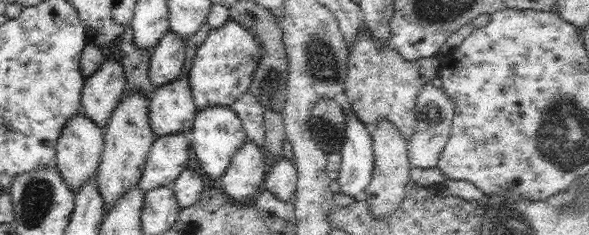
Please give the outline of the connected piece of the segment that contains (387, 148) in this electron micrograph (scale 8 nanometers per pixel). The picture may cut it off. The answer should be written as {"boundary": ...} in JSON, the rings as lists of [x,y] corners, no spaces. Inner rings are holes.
{"boundary":[[[381,119],[376,129],[371,130],[372,147],[374,152],[374,167],[372,179],[361,197],[369,203],[373,215],[377,219],[385,219],[397,210],[407,194],[407,184],[411,181],[409,170],[412,166],[408,156],[408,141],[397,131],[393,123]]]}

